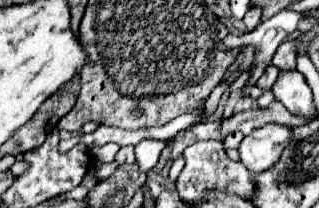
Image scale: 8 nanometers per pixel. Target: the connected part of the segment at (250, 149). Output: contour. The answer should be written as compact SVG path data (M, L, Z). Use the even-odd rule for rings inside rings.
M268 124L258 128L256 132L244 136L238 146L240 162L252 172L264 172L280 158L280 152L288 146L292 130L280 124Z

